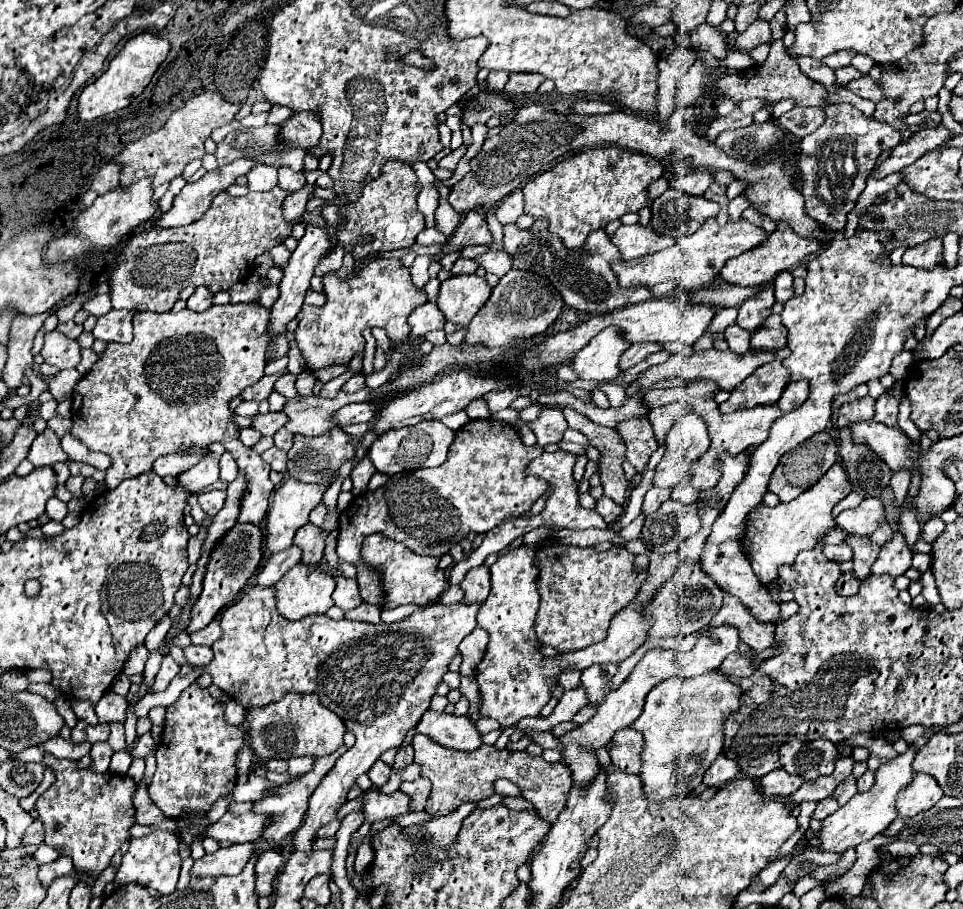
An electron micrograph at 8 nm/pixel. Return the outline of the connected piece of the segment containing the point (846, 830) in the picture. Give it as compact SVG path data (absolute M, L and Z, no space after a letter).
M909 743L905 753L897 755L895 759L889 759L879 767L879 771L875 773L875 785L869 791L857 793L849 803L839 807L833 815L829 815L823 821L823 829L819 831L823 851L845 851L849 847L857 847L859 843L879 835L897 817L897 807L895 807L897 795L915 779L915 771L911 767L915 755L917 755L917 747Z

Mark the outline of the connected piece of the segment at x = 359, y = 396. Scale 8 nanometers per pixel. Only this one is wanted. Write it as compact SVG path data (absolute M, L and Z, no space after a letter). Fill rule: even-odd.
M365 389L357 393L345 393L339 391L335 399L323 399L323 397L295 397L287 399L283 413L289 417L287 431L301 433L301 435L323 435L335 423L331 423L331 415L349 403L361 403L367 401L369 393Z

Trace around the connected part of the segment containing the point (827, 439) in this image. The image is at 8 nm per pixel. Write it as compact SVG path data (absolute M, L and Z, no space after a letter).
M821 431L779 459L769 481L769 491L775 493L781 501L791 501L809 487L813 487L835 461L837 461L837 443L829 433Z

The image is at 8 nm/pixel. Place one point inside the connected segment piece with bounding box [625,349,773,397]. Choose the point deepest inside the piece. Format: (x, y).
(727, 369)

